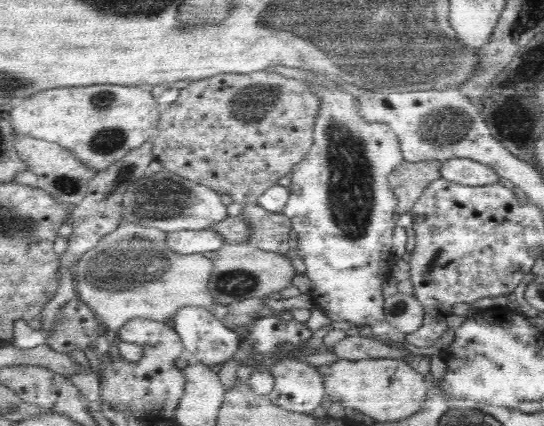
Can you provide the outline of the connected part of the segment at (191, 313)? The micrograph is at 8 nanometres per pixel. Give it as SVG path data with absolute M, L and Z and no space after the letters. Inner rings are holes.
M184 307L178 309L173 318L173 329L180 335L186 355L192 361L203 363L209 367L224 364L239 349L240 337L233 330L225 327L220 318L215 314L200 307Z

